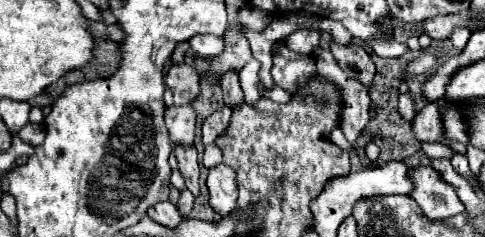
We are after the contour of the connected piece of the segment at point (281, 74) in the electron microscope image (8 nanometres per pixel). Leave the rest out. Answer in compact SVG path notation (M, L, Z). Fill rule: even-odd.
M282 42L276 44L272 78L280 88L296 92L296 88L300 88L300 84L306 84L314 72L316 72L316 62L312 56L296 54L286 46L282 46Z

